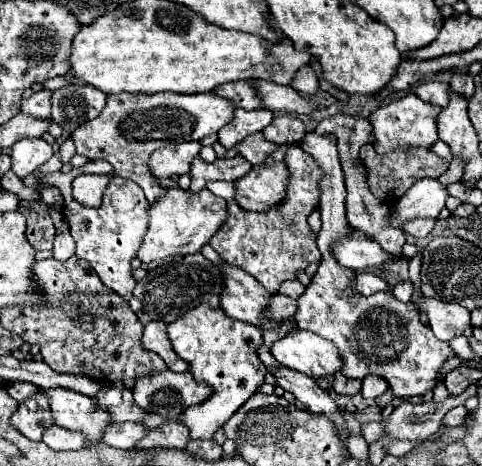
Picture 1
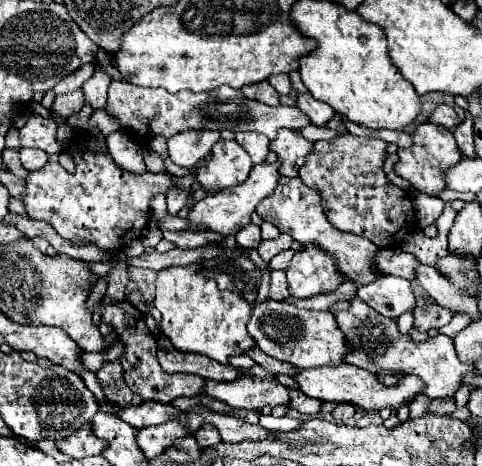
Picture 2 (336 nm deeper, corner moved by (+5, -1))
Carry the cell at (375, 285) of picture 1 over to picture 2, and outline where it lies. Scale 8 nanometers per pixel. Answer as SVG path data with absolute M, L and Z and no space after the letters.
M392 275L378 277L374 283L358 287L356 295L378 313L394 319L404 311L414 309L414 293L410 289L410 281Z

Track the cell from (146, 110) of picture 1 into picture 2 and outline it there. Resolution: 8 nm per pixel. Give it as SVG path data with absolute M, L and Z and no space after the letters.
M112 81L108 89L108 103L106 111L116 123L120 125L122 133L128 133L132 137L146 139L152 137L174 137L184 131L200 131L200 129L210 129L210 131L258 131L264 133L268 139L276 137L276 131L282 127L288 129L302 129L308 125L308 117L296 109L296 107L270 107L258 101L250 101L242 97L238 89L232 89L228 85L222 85L214 91L208 93L190 93L190 91L180 91L180 93L168 93L166 89L144 89L138 85L130 85L126 81Z

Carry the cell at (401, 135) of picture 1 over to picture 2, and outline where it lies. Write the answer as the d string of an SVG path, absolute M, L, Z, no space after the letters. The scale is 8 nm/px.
M418 123L416 129L410 133L410 137L412 137L412 147L396 151L398 163L394 165L394 171L400 177L404 177L406 181L410 181L414 189L418 189L426 195L438 195L444 189L442 173L450 165L454 165L462 159L458 145L454 141L454 135L452 135L452 131L446 131L446 127L438 127L434 123Z

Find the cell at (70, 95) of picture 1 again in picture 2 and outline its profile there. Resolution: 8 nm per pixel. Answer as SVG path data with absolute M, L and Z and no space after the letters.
M96 71L90 81L86 81L82 85L82 93L84 93L84 103L92 109L104 109L106 107L106 91L110 85L110 77L102 71Z

